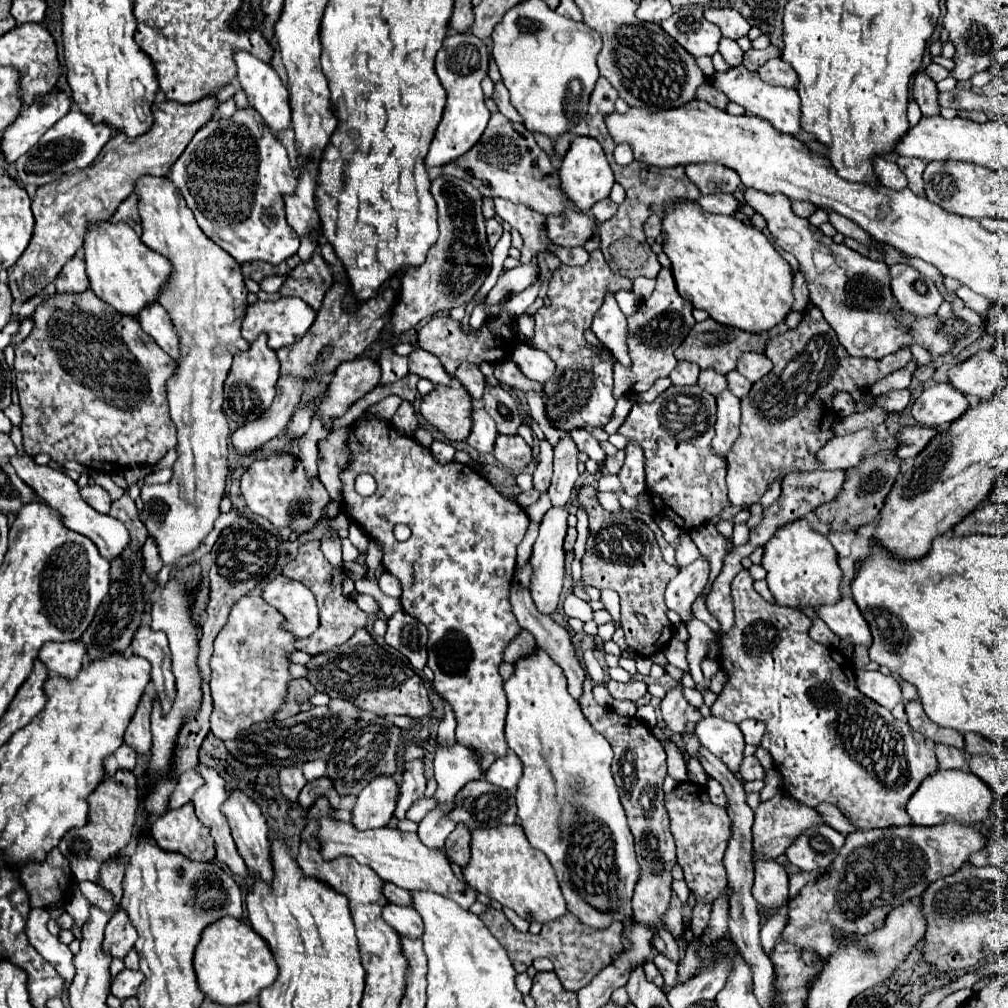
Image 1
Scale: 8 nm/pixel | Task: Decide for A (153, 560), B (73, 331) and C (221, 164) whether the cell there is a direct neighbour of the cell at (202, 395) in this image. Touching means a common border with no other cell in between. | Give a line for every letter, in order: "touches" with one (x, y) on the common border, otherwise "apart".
A: touches (157, 548)
B: touches (168, 405)
C: touches (198, 224)

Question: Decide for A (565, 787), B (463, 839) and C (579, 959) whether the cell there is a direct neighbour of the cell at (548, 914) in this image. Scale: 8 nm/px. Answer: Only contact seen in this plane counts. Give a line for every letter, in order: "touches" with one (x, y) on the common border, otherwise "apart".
A: touches (548, 862)
B: touches (470, 850)
C: touches (555, 919)

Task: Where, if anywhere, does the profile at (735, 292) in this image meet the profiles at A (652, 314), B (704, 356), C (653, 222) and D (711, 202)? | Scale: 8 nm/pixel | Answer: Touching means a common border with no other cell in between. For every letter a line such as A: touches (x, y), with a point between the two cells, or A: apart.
A: touches (678, 291)
B: touches (738, 328)
C: touches (660, 224)
D: touches (712, 212)

